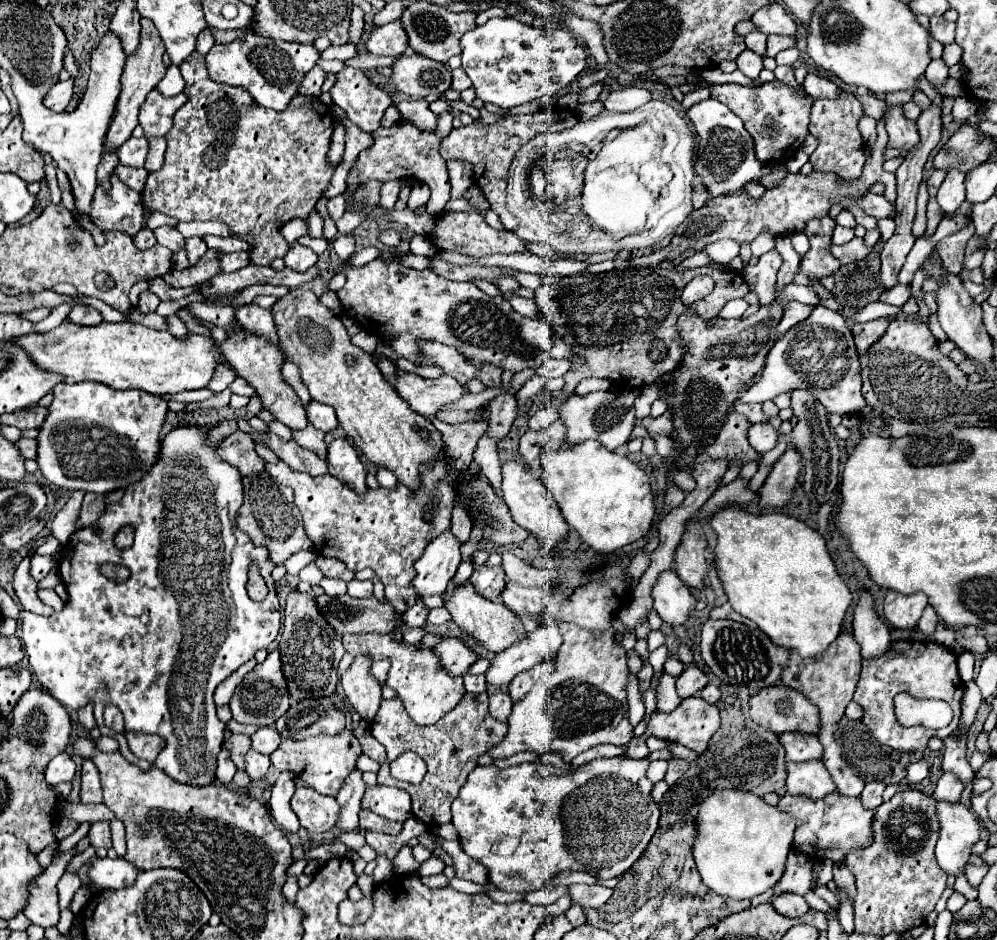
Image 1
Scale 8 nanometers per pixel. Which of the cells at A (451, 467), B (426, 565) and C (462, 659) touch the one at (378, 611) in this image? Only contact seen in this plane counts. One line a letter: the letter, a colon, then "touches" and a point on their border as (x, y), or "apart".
A: touches (395, 609)
B: apart
C: apart

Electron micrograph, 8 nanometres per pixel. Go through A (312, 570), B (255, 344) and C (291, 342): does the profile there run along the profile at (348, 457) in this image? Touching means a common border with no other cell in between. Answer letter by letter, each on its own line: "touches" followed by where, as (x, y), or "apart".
A: apart
B: apart
C: touches (354, 445)

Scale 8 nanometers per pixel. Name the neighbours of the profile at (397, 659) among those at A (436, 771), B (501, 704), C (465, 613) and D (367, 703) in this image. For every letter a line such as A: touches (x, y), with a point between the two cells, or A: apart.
A: touches (432, 723)
B: apart
C: apart
D: touches (363, 654)

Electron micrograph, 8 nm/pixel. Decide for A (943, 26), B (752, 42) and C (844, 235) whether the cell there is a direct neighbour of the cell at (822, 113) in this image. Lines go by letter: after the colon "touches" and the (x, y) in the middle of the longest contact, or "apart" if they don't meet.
A: apart
B: apart
C: apart

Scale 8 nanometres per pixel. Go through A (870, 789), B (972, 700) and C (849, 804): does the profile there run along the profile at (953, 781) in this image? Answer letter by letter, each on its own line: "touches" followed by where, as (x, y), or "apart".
A: apart
B: apart
C: apart

